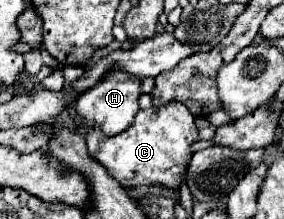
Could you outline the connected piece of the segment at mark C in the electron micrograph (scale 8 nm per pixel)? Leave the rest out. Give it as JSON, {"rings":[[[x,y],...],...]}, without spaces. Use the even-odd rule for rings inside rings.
{"rings":[[[172,101],[172,105],[140,109],[134,123],[114,135],[108,137],[100,131],[100,125],[94,125],[88,135],[88,151],[90,155],[106,167],[106,171],[126,189],[134,185],[166,185],[180,187],[184,179],[184,171],[190,161],[190,145],[198,141],[198,131],[194,125],[194,115],[186,109],[186,105]]]}

